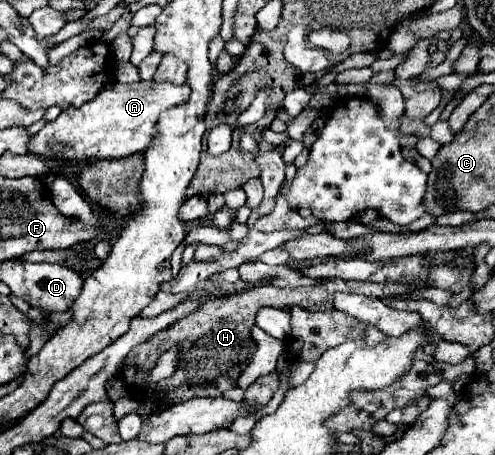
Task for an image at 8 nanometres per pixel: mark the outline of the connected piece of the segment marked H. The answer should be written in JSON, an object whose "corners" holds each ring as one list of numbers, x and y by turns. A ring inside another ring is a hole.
{"corners":[[328,278,322,280,316,286,306,286,306,288,278,288,272,284,262,284,248,288,238,294,230,294,224,298,210,300,190,312,188,316,176,320,168,328,156,332,152,338,148,338,144,344,138,344,132,352,122,362,122,368,112,376,114,380,122,380,128,388,128,394,136,398,138,402,150,402,156,406,172,406,180,404,190,398,216,398,222,396,224,392,232,390,238,386,238,376,240,376,240,366,248,360,252,352,252,326,254,318,260,308,270,306,270,308,292,308,300,306,310,312,322,312,330,310,334,302,336,292,346,292,346,294,364,294,368,298,378,298,384,300,388,296,398,296,398,294,410,294,416,290,428,288,426,282,412,282,412,284,402,284,402,282,362,282,362,280,336,280],[172,346,180,346,178,352,178,366,176,372,156,384,150,382,150,372,156,366,158,358,170,350]]}

